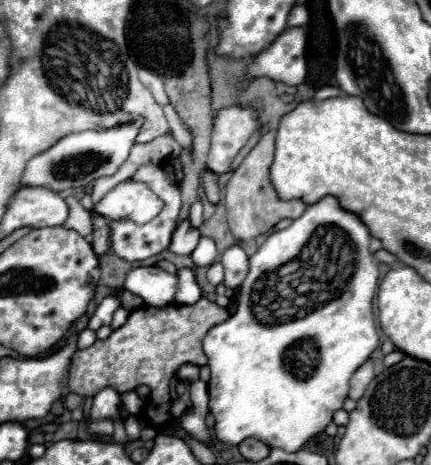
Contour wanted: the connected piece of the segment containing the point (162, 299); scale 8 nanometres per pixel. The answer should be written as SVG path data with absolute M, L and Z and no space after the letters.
M137 266L127 272L123 288L143 298L145 304L163 308L173 302L177 276L167 274L159 266Z

